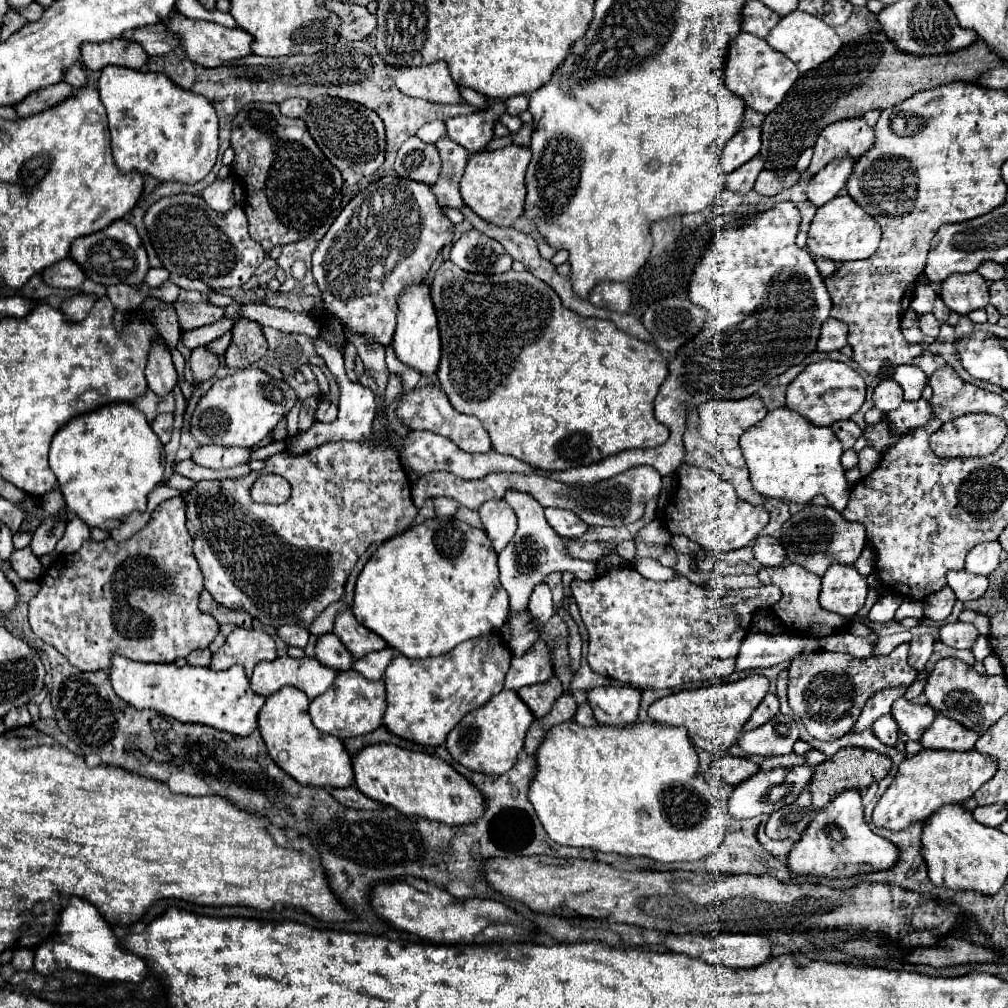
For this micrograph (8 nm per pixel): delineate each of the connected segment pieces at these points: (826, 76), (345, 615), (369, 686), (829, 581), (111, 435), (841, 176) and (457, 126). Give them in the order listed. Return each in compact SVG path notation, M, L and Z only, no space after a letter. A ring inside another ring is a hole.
M882 33L860 37L844 45L832 61L826 61L814 71L804 73L790 89L788 97L776 107L776 111L764 117L760 153L766 159L766 169L794 169L802 151L816 143L820 131L826 125L862 117L872 109L884 111L902 103L914 93L952 81L976 83L982 73L1000 65L1002 59L992 55L992 51L980 39L960 53L948 53L940 57L910 57L908 53L896 53L890 41L884 41Z
M344 609L336 615L332 633L342 639L342 643L352 651L354 659L360 659L372 651L380 651L386 647L384 639L360 625L350 609Z
M348 669L340 671L330 685L328 691L318 695L316 699L310 701L310 717L316 729L322 733L330 733L338 739L348 739L348 737L358 737L366 735L382 725L382 717L386 711L386 689L384 681L368 681L362 677L358 671Z
M834 563L822 577L820 605L846 619L852 619L862 609L866 591L866 577L862 577L854 565Z
M108 403L90 413L76 415L74 421L70 419L60 427L50 445L50 467L58 477L68 511L76 513L88 527L114 529L124 515L146 511L148 493L164 481L164 449L142 411L132 403Z
M844 157L828 163L822 171L818 171L806 187L808 201L814 203L816 207L822 207L830 199L834 199L838 191L846 185L846 177L850 177L852 165L854 161L850 157Z
M504 101L494 103L490 109L486 111L476 111L472 115L464 115L464 117L454 117L446 121L446 129L448 129L448 137L462 145L464 149L468 149L470 153L478 153L484 151L486 145L490 143L490 139L494 137L494 123L498 121L498 117L506 111Z

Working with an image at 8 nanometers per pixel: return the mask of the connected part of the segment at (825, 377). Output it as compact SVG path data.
M816 361L808 365L786 391L786 407L800 413L808 423L816 427L830 427L836 421L850 419L866 399L866 383L864 379L846 363L838 361Z

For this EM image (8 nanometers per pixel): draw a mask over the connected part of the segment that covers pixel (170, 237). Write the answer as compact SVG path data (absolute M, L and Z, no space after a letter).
M172 195L156 201L144 217L152 245L170 273L200 279L210 289L240 287L262 265L266 251L250 237L248 219L240 205L228 213L218 213L200 195Z

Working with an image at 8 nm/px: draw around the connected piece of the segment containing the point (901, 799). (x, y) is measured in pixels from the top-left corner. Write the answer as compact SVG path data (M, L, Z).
M922 749L898 765L894 781L874 807L872 823L876 827L896 831L906 829L912 823L926 821L932 815L932 811L936 811L940 805L952 801L966 801L968 797L972 797L980 785L984 785L994 777L994 773L996 773L996 759L978 753L976 749L970 751Z

